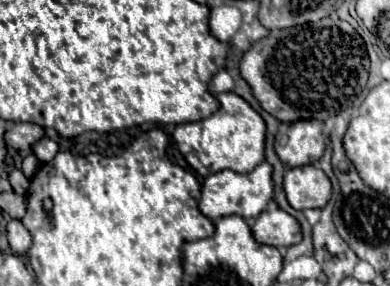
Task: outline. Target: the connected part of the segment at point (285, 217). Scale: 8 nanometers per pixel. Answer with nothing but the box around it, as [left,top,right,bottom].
[250,209,302,247]

